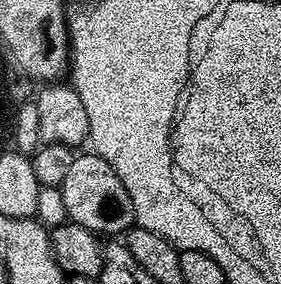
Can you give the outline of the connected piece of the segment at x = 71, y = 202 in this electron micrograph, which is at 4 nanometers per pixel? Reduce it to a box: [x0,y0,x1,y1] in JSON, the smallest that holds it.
[59,153,137,237]

